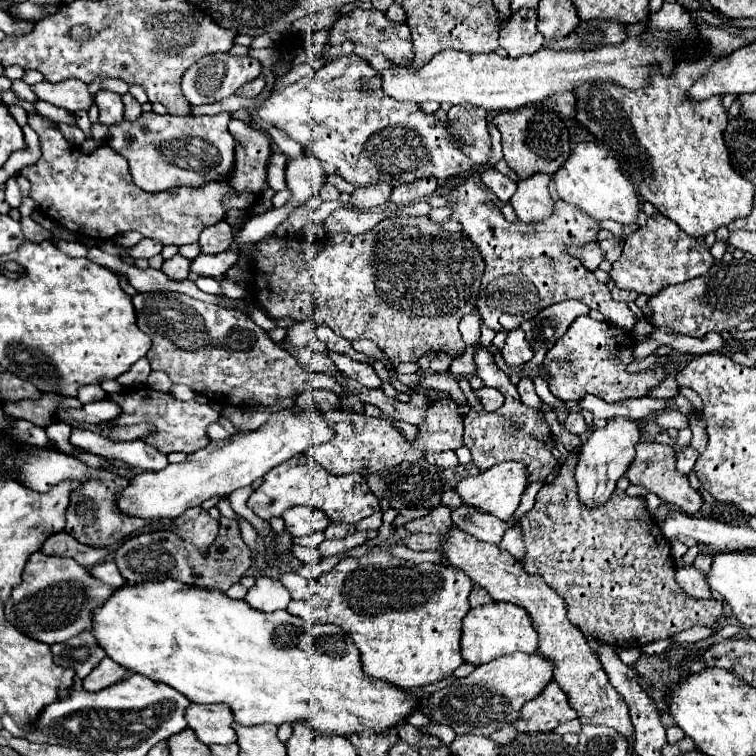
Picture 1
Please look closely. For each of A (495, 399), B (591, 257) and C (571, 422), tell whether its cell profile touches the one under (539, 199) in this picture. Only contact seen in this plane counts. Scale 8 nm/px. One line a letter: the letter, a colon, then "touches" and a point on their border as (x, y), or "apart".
A: apart
B: apart
C: apart

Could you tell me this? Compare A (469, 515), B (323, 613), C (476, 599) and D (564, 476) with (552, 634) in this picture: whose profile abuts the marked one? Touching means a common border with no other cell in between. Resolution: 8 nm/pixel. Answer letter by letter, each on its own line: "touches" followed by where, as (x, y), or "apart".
A: touches (474, 536)
B: touches (462, 571)
C: touches (485, 590)
D: touches (559, 596)

